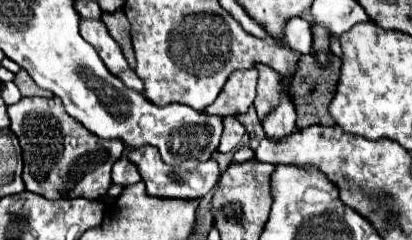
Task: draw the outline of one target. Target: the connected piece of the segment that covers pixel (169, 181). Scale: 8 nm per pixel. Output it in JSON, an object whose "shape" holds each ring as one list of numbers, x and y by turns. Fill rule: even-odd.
{"shape":[[143,146,141,150,131,150,127,158,137,166,139,174,141,174,145,186,147,186,147,194,155,196,155,198,197,200,197,198,203,198,215,186,215,182,219,178,219,164,213,158,203,162,197,170,187,170,187,174,183,174,183,176,173,176,175,168,161,162,161,156,157,154,157,150,153,150,153,146]]}

